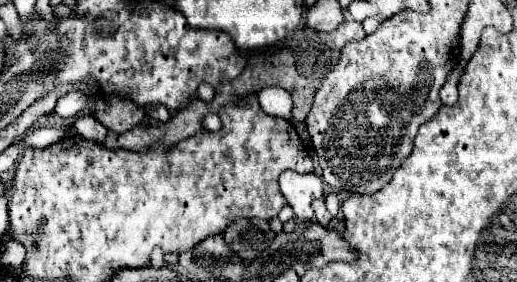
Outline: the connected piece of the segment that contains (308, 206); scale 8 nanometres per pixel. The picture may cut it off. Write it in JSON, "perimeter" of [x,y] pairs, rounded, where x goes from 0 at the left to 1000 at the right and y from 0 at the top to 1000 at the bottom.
{"perimeter":[[[549,606],[542,621],[542,677],[569,741],[576,784],[603,784],[603,713],[623,699],[623,635],[611,613],[580,621],[576,606]]]}

